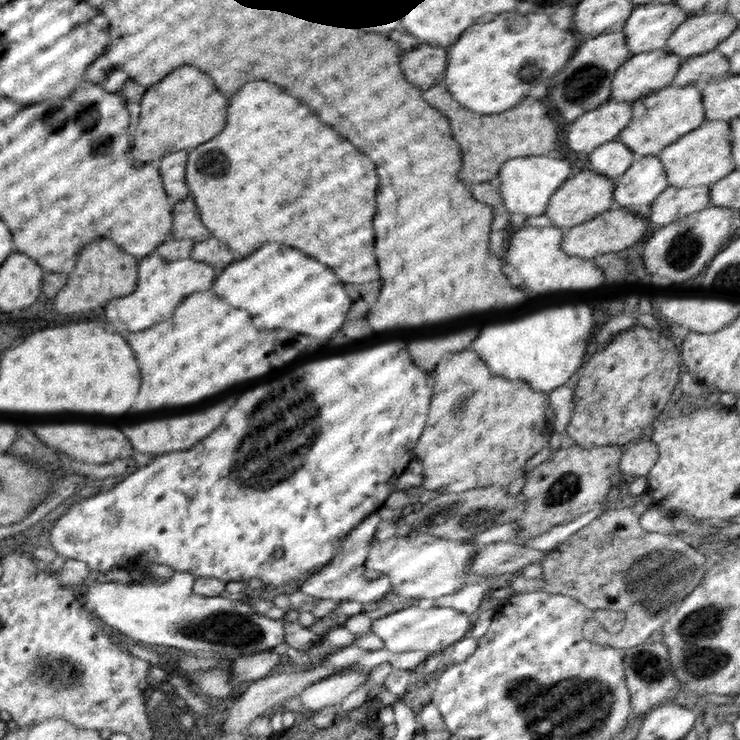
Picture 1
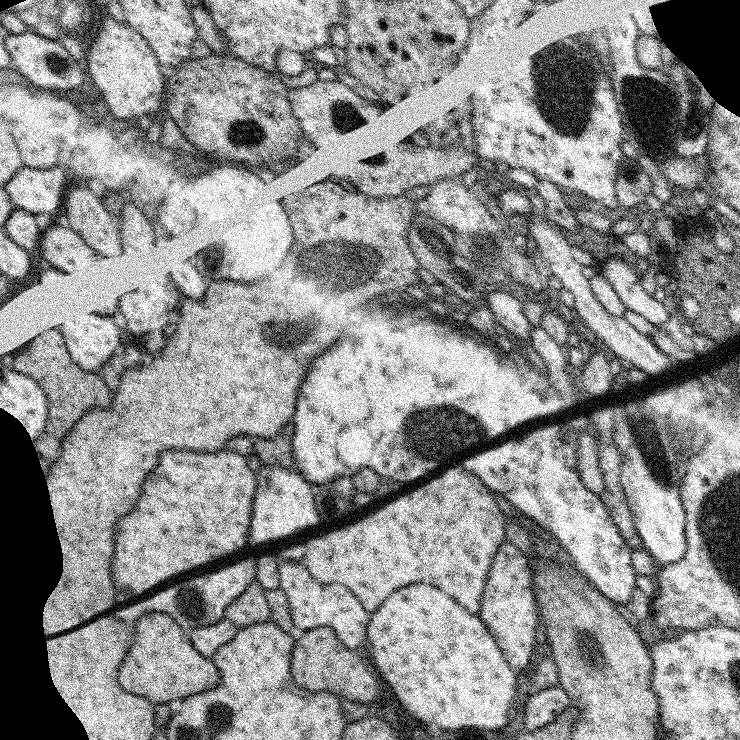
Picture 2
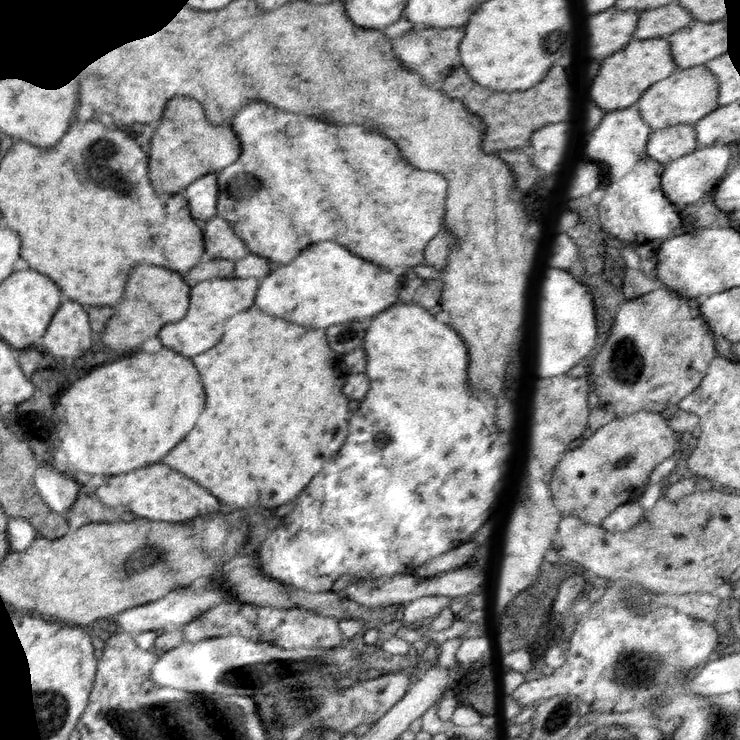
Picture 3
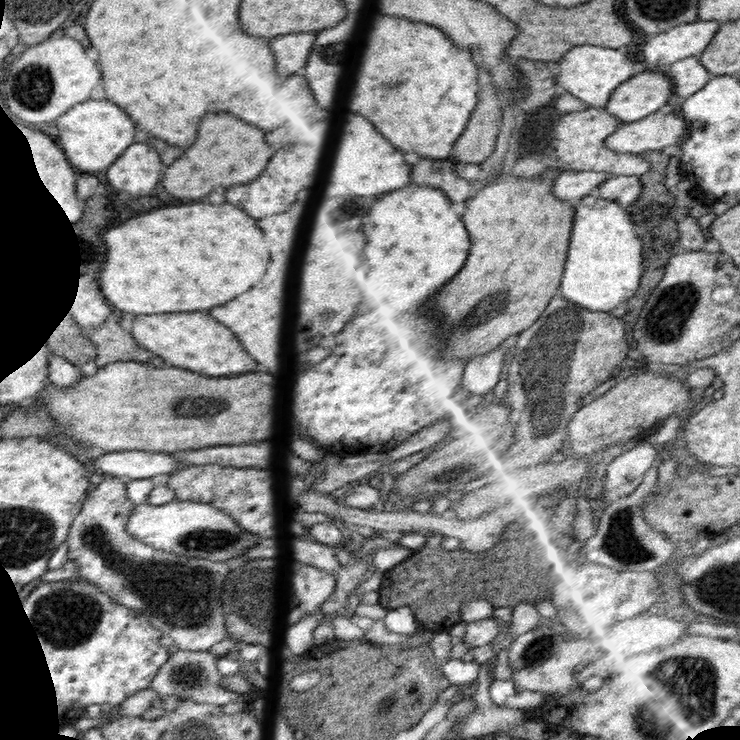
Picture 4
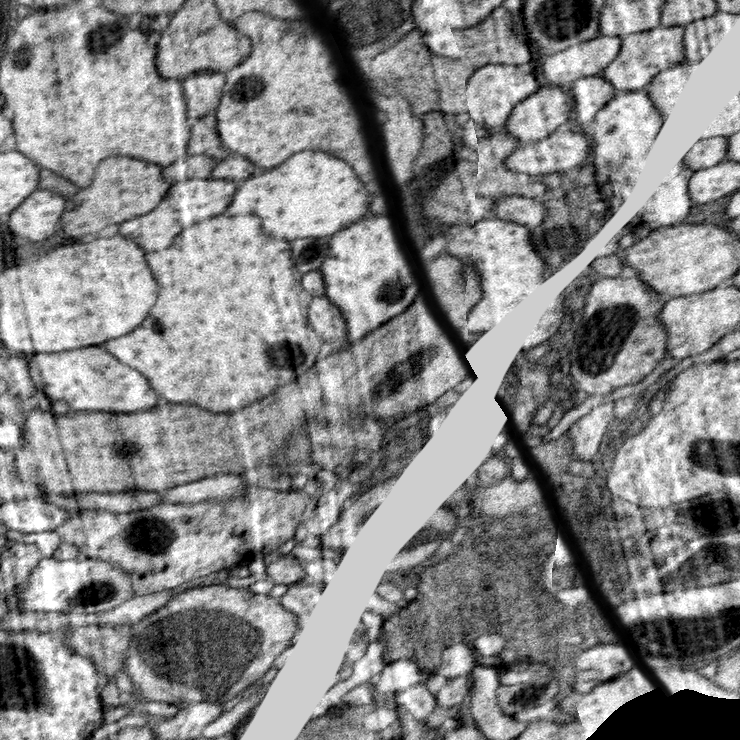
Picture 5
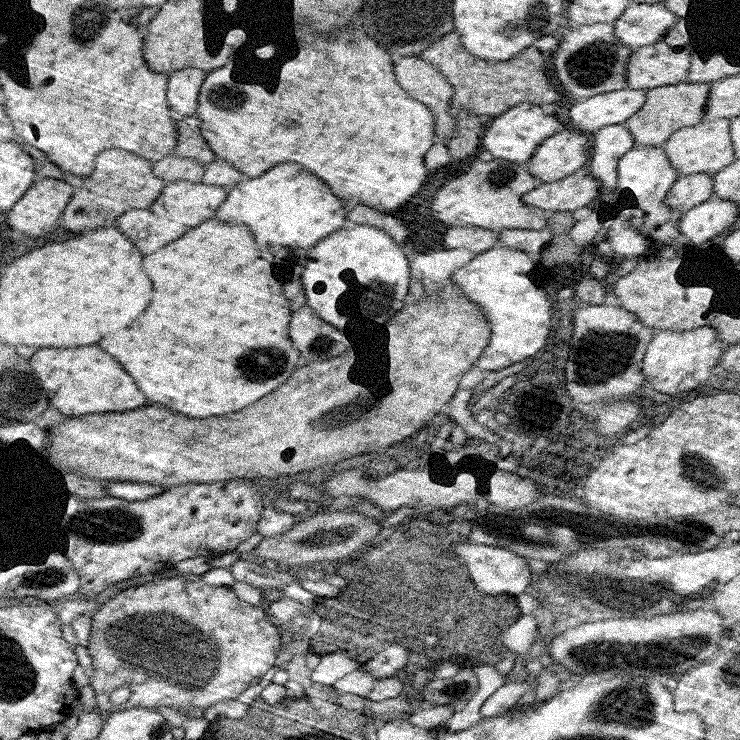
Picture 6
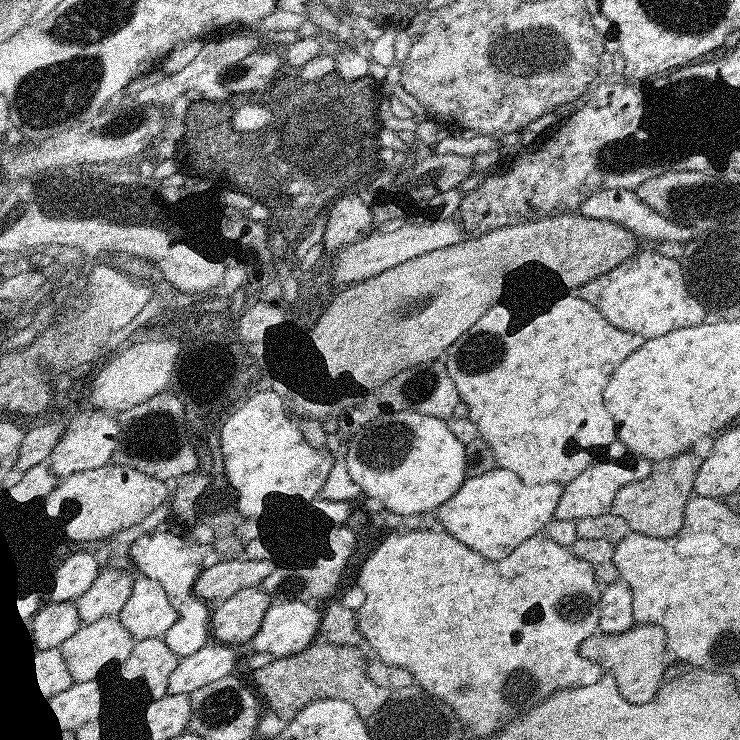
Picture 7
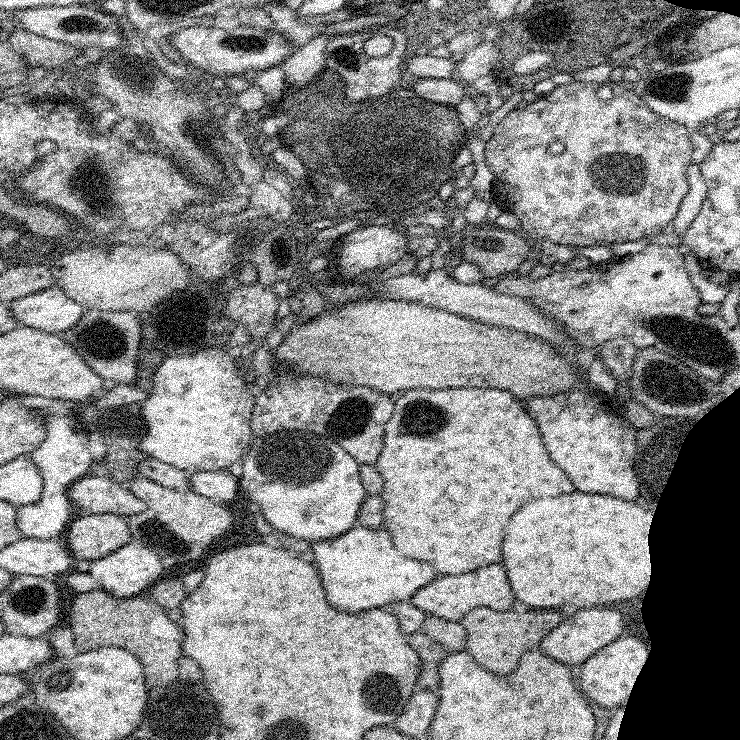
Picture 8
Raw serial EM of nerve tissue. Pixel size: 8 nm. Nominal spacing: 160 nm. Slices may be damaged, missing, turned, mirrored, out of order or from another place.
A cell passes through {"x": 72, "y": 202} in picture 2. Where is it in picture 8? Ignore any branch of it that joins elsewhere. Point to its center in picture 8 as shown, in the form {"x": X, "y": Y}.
{"x": 96, "y": 494}

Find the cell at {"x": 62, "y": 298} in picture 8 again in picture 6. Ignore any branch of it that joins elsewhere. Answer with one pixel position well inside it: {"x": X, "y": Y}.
{"x": 676, "y": 362}

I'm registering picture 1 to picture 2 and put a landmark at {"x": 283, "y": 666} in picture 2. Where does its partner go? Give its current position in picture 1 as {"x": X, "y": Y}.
{"x": 114, "y": 228}

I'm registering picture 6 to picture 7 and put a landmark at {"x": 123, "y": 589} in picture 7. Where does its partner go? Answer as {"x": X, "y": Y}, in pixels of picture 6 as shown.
{"x": 658, "y": 208}

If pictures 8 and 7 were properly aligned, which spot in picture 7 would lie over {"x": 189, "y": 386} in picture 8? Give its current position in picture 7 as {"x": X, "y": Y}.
{"x": 263, "y": 436}

